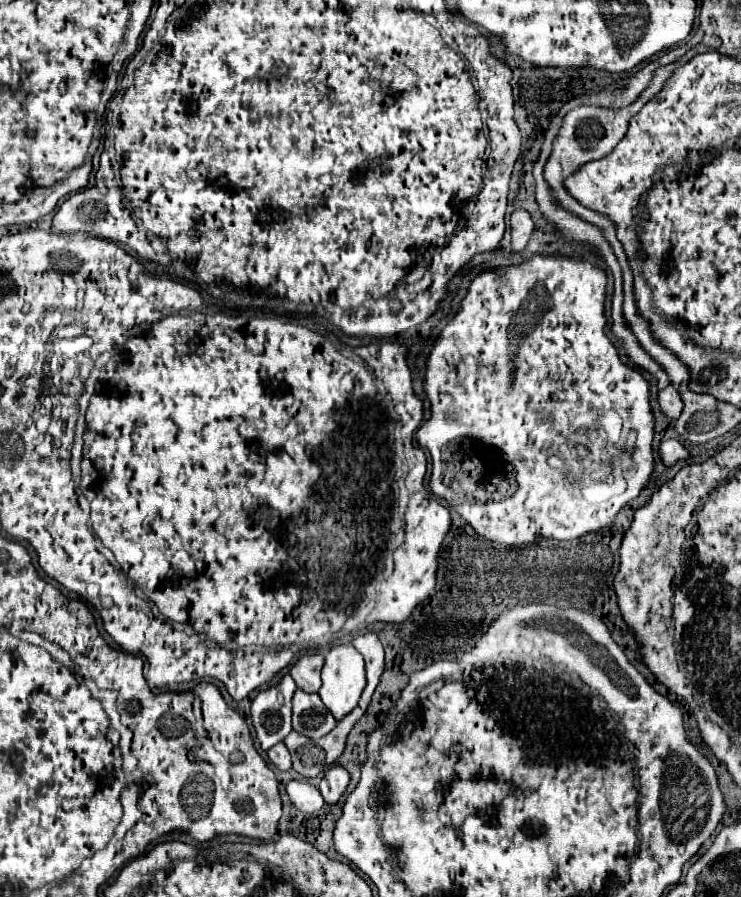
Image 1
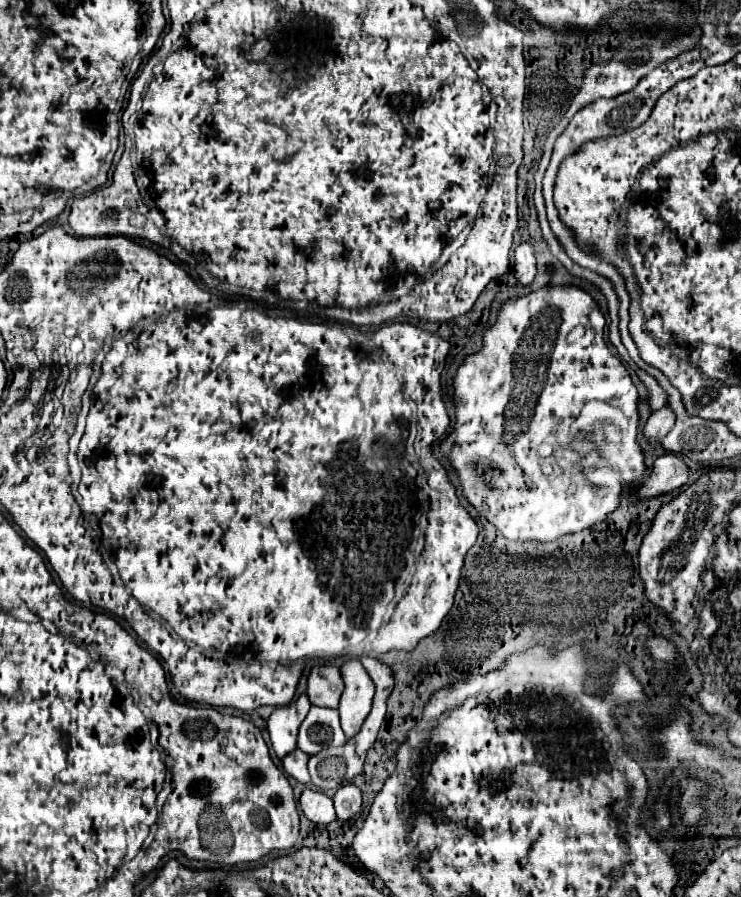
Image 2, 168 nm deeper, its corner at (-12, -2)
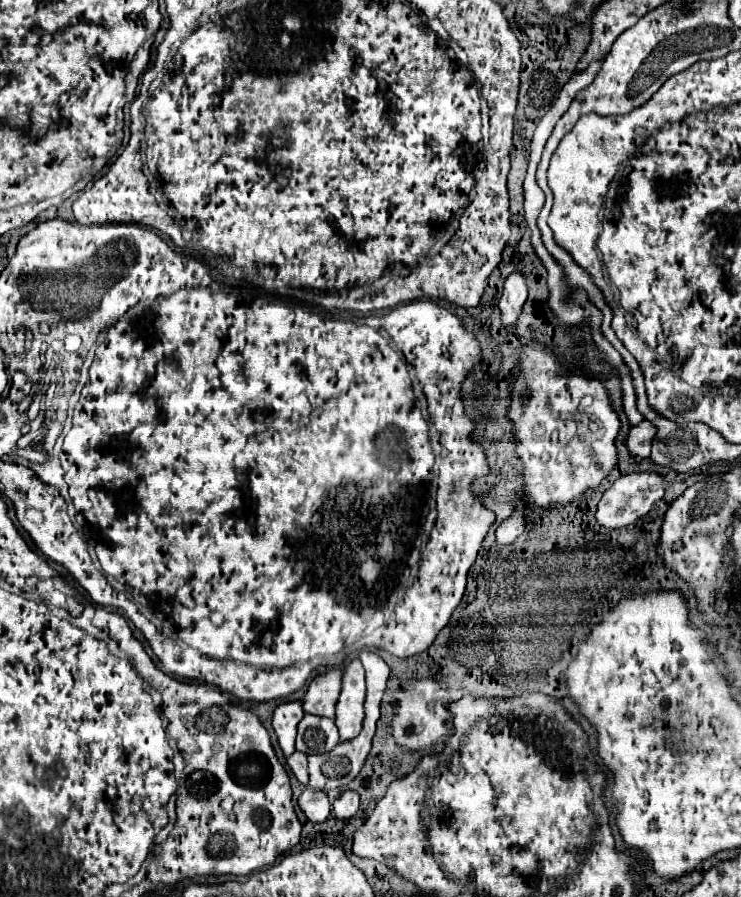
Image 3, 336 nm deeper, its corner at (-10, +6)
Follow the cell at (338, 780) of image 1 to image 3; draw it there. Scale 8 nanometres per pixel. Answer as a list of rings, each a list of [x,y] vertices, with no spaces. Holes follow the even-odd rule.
[[[355,790],[341,792],[333,802],[333,814],[341,820],[347,820],[347,818],[355,816],[357,810],[359,810],[359,794]]]

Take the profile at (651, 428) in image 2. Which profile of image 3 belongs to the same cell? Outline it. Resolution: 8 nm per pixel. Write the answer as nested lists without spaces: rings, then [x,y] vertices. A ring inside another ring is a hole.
[[[641,420],[637,426],[633,426],[627,436],[627,446],[631,454],[639,458],[647,458],[651,452],[651,442],[655,438],[655,432],[657,428],[649,420]]]

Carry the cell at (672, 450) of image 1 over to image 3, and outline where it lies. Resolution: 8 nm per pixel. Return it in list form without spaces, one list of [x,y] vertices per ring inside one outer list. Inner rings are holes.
[[[631,472],[621,476],[601,498],[597,506],[597,520],[605,528],[621,528],[633,524],[637,518],[645,516],[651,506],[665,494],[665,476],[659,472]]]

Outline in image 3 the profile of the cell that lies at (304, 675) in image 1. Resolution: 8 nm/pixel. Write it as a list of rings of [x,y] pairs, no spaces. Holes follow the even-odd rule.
[[[331,668],[323,674],[317,674],[303,696],[303,710],[319,716],[335,716],[339,690],[341,690],[341,668]]]

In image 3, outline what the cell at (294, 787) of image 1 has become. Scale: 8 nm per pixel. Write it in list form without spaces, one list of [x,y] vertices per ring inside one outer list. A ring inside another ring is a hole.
[[[307,788],[299,796],[299,808],[305,812],[305,816],[311,822],[325,822],[331,814],[331,802],[323,790]]]

